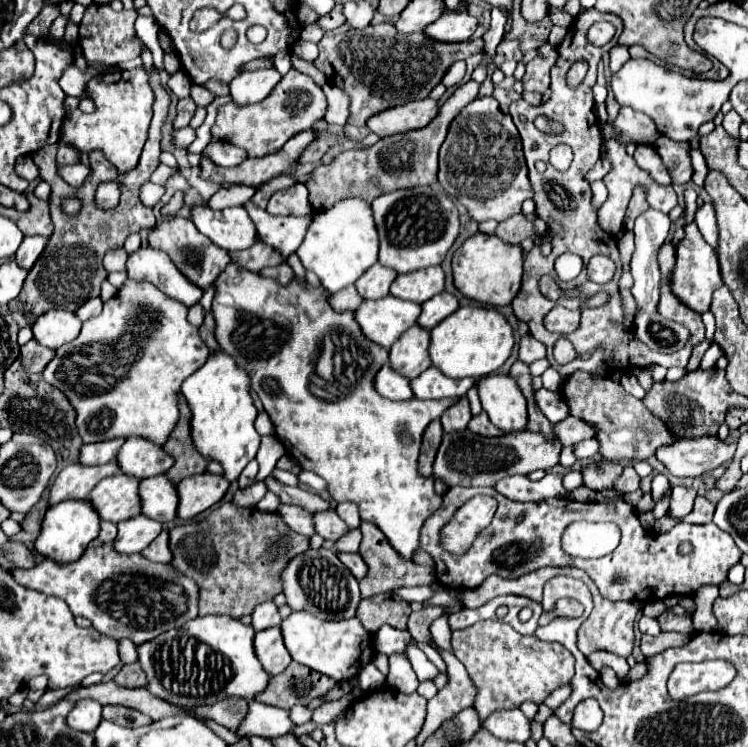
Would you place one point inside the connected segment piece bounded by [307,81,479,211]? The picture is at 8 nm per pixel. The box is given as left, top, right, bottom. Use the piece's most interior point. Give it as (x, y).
(403, 161)

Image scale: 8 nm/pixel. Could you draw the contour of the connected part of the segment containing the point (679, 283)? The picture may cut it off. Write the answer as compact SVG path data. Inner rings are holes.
M695 223L685 225L685 237L677 245L677 263L675 263L675 271L673 271L673 293L693 311L705 313L705 311L709 311L713 291L719 289L721 285L723 285L723 279L719 273L715 249L703 239L703 235Z

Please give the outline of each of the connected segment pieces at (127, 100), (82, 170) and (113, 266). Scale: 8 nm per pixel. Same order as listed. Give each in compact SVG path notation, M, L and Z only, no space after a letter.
M115 69L115 73L97 75L93 81L89 81L89 93L97 107L95 113L85 115L79 109L69 113L63 121L61 141L73 145L81 153L91 153L93 149L101 149L107 161L111 161L119 173L135 169L143 145L147 141L147 129L153 117L151 107L153 107L154 93L145 69L133 69L133 71Z
M61 165L61 167L57 169L57 173L59 173L59 177L61 177L63 181L67 181L69 185L79 187L79 185L83 185L83 181L89 177L91 167L87 167L87 165Z
M119 247L105 253L103 265L107 271L125 271L125 261L127 261L127 253L123 247Z

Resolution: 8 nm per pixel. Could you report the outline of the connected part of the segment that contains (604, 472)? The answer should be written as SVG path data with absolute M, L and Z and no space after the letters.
M589 463L581 469L583 475L583 483L593 489L593 491L605 491L611 489L613 481L621 475L623 467L619 463Z

